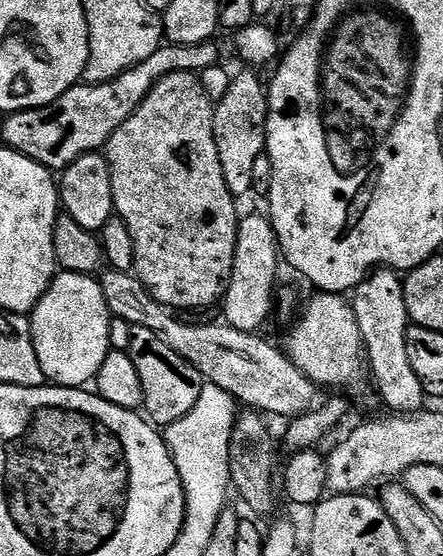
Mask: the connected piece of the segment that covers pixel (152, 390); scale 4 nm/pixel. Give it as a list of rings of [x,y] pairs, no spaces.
[[[132,327],[128,355],[131,363],[135,363],[139,383],[143,383],[144,416],[154,426],[168,427],[183,419],[183,415],[195,407],[199,391],[203,391],[207,384],[205,378],[195,371],[195,367],[191,367],[191,363],[187,363],[187,359],[183,359],[183,355],[171,351],[171,347],[167,347],[167,343],[163,343],[155,331],[147,331],[147,327]]]

